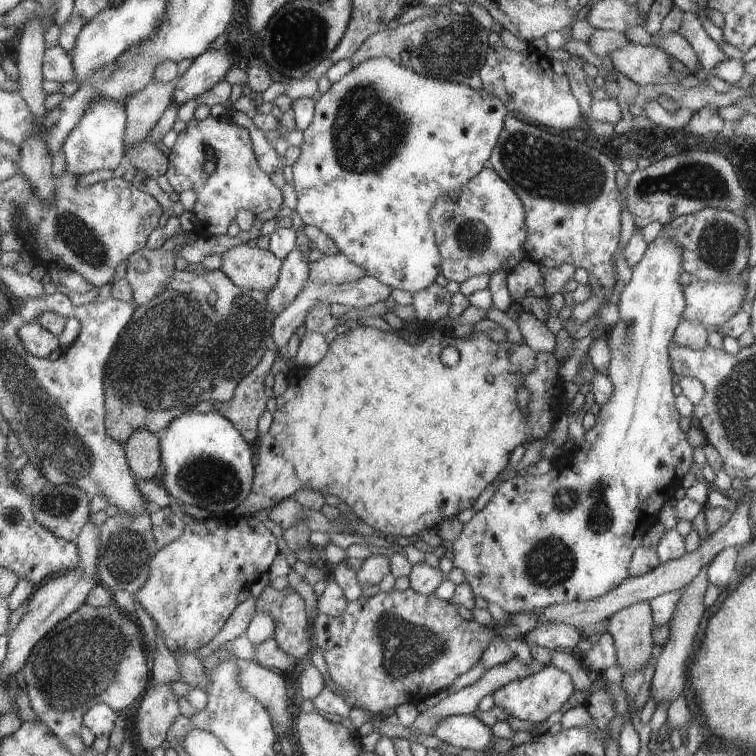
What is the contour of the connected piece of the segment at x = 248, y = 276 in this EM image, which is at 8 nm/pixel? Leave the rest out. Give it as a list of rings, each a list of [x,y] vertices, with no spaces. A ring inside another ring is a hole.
[[[245,243],[223,252],[221,270],[236,286],[267,293],[278,280],[282,261],[268,249]]]

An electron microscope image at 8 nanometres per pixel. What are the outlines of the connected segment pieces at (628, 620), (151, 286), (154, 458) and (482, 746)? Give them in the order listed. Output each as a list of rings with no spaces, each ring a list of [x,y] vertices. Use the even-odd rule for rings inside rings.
[[[649,601],[634,603],[630,607],[615,612],[610,617],[607,633],[613,638],[616,649],[615,666],[622,669],[625,676],[642,670],[645,666],[648,666],[651,658],[654,657],[653,628],[652,607]]]
[[[138,249],[127,258],[125,279],[130,283],[138,304],[147,303],[165,290],[164,286],[176,271],[174,262],[178,256],[164,249]]]
[[[137,431],[124,444],[130,472],[138,479],[157,480],[162,472],[159,436]]]
[[[450,715],[437,722],[434,735],[458,748],[483,751],[492,744],[491,728],[475,715]]]

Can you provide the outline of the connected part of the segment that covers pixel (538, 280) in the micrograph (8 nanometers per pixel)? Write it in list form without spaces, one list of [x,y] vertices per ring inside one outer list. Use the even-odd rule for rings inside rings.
[[[526,258],[508,272],[506,284],[514,302],[521,302],[527,296],[552,298],[544,290],[544,276],[540,272],[540,267],[537,261]]]

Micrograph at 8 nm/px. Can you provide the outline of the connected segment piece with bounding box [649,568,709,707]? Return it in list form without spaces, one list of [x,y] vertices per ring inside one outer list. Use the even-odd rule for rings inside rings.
[[[702,569],[686,587],[676,605],[673,618],[670,620],[670,636],[666,644],[661,648],[651,680],[651,689],[649,695],[655,701],[656,707],[662,702],[674,702],[678,697],[682,696],[684,686],[686,686],[686,668],[688,662],[694,654],[694,636],[700,630],[700,618],[704,614],[704,592],[708,588],[707,570]]]

